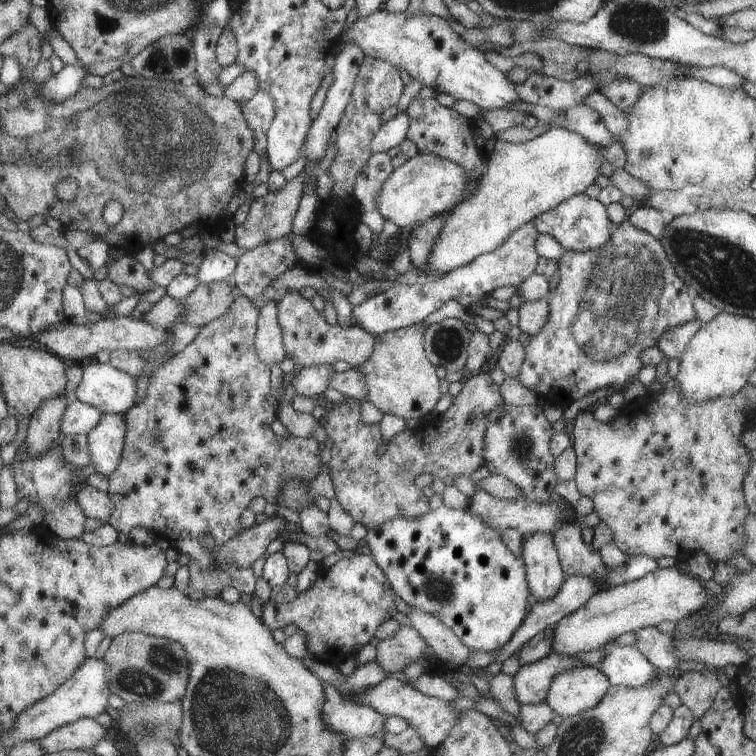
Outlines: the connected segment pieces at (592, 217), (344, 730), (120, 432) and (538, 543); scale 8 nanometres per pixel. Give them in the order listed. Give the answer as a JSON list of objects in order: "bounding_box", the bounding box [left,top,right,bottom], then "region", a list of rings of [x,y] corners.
[{"bounding_box":[530,192,617,252],"region":[[[585,192],[567,198],[554,209],[539,214],[530,222],[539,233],[553,236],[566,251],[582,252],[605,245],[617,227],[608,218],[607,206],[604,206],[604,203],[601,203],[597,198],[589,197]]]},{"bounding_box":[322,682,386,739],"region":[[[323,682],[323,686],[326,688],[326,704],[322,706],[323,723],[330,731],[343,735],[345,739],[371,737],[386,732],[385,715],[372,707],[348,702],[329,682]]]},{"bounding_box":[87,413,127,476],"region":[[[104,413],[88,433],[87,445],[96,473],[109,476],[118,466],[127,436],[125,416],[122,413]]]},{"bounding_box":[522,531,568,601],"region":[[[538,531],[523,535],[522,556],[527,562],[528,582],[534,598],[545,601],[558,594],[568,576],[564,574],[552,534]]]}]

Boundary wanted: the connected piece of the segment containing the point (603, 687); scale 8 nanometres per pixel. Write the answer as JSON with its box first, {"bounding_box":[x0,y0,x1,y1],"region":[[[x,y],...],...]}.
{"bounding_box":[545,665,609,719],"region":[[[582,665],[557,674],[545,701],[565,719],[596,706],[609,688],[608,677],[598,666]]]}

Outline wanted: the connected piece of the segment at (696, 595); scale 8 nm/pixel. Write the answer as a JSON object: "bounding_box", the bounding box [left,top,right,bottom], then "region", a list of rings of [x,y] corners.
{"bounding_box":[552,567,708,655],"region":[[[674,567],[659,568],[629,583],[616,585],[593,594],[576,612],[553,625],[552,653],[570,655],[600,650],[625,632],[658,626],[661,622],[679,622],[700,611],[708,602],[708,592],[698,577],[687,575]]]}

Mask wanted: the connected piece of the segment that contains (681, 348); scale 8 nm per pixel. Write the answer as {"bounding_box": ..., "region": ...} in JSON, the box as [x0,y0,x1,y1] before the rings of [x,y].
{"bounding_box":[656,319,703,358],"region":[[[698,319],[689,320],[684,324],[673,326],[670,330],[663,332],[657,340],[656,346],[667,358],[678,358],[685,353],[688,343],[703,325]]]}

